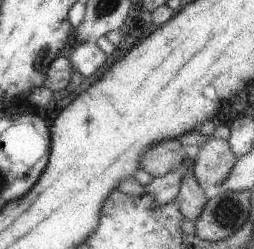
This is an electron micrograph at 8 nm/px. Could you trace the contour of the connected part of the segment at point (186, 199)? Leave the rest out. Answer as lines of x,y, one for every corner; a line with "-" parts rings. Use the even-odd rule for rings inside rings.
187,172
183,176
183,180
179,184
179,192
174,200
181,216
190,222
195,222
195,218
201,214
207,199
192,172

